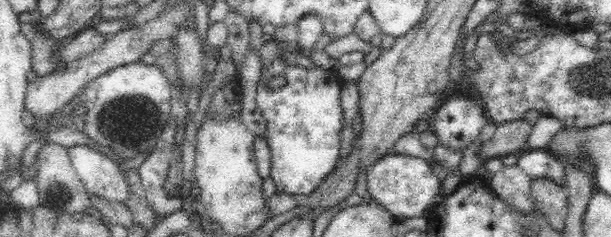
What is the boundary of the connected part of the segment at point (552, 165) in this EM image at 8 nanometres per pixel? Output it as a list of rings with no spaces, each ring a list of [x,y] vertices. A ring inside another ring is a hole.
[[[545,149],[522,150],[517,166],[531,179],[546,177],[564,185],[566,189],[565,171],[561,160]]]

